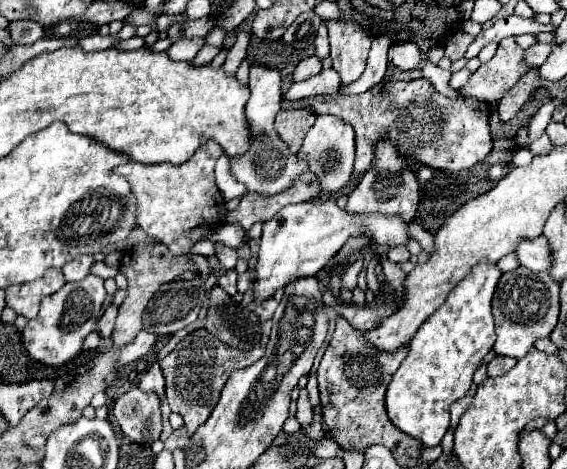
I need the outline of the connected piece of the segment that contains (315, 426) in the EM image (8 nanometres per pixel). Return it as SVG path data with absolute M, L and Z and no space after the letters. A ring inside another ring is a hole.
M317 405L317 407L313 409L313 421L311 421L309 425L301 427L303 437L311 439L313 443L317 443L317 441L325 439L325 431L323 431L323 427L321 427L321 409L323 409L323 405Z

